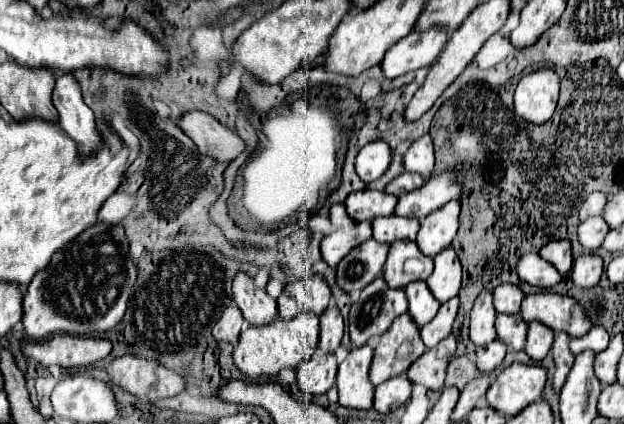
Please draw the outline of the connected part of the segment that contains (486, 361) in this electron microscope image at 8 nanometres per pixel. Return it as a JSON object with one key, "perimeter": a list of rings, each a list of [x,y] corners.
{"perimeter":[[[490,342],[486,346],[476,348],[476,366],[480,372],[490,372],[502,364],[506,356],[506,346],[502,342]]]}

